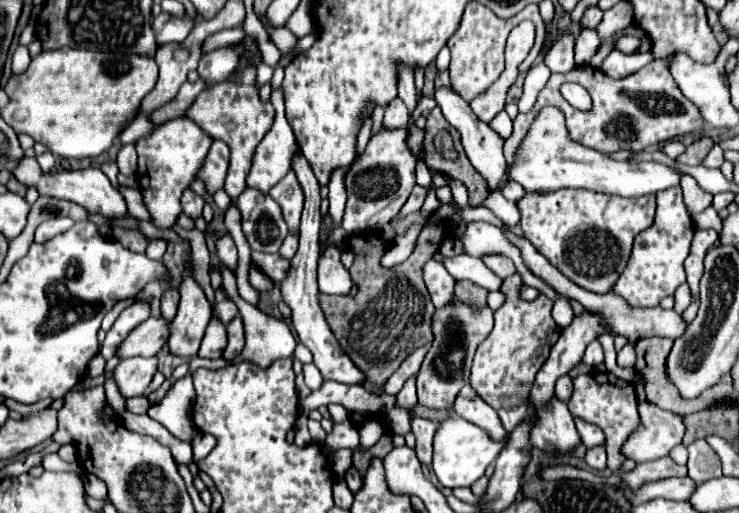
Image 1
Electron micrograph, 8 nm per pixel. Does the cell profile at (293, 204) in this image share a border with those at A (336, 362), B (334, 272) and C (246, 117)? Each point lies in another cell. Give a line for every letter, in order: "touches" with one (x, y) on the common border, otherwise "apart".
A: touches (303, 195)
B: apart
C: apart

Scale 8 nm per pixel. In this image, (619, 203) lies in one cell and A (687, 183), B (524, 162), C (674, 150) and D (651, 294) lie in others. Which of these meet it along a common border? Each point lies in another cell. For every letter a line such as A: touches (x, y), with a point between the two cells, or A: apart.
A: apart
B: touches (592, 191)
C: apart
D: touches (634, 242)

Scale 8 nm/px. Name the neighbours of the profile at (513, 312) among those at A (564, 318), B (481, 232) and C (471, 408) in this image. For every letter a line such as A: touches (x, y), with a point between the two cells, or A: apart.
A: touches (553, 316)
B: touches (521, 276)
C: touches (482, 397)

